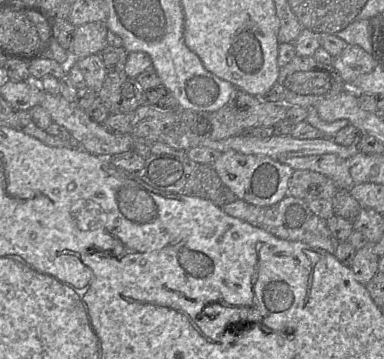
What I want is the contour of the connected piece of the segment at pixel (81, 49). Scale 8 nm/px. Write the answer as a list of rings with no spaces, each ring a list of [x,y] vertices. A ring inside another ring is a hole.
[[[90,22],[77,26],[69,48],[71,60],[99,55],[107,46],[107,33],[105,22]]]

